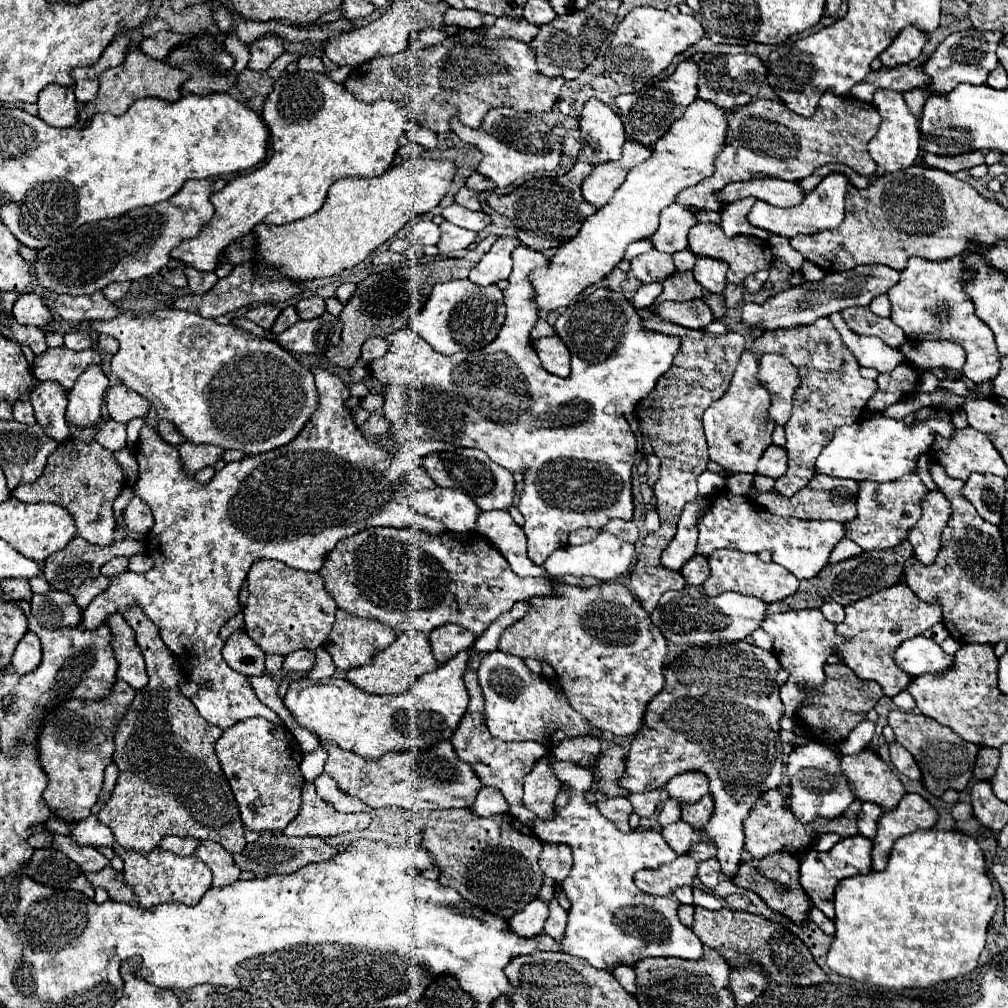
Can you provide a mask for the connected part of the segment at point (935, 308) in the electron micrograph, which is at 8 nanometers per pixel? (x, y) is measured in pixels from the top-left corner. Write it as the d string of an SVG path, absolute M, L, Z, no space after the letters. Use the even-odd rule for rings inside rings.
M957 254L953 258L947 258L945 262L929 262L929 260L917 258L917 256L909 258L907 268L901 270L899 282L889 290L889 298L891 298L891 304L893 304L891 320L905 332L907 340L915 340L915 342L923 342L923 340L951 340L951 342L957 342L959 346L963 346L965 352L967 352L967 360L965 360L961 372L945 372L945 376L949 380L959 380L961 376L965 376L973 384L981 384L981 382L994 380L997 376L1000 370L1000 358L993 332L985 322L981 322L977 318L973 302L963 290L963 284L969 282L971 278L975 278L975 272L967 270L965 258L967 258L967 254Z

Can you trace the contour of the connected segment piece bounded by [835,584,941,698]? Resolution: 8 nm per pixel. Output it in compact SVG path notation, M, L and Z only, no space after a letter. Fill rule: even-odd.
M897 584L891 588L879 590L865 600L845 606L845 620L841 624L837 624L837 634L841 634L845 638L845 642L841 642L841 646L837 646L835 654L861 680L875 680L883 688L885 696L893 698L895 694L905 690L913 680L909 674L905 674L905 670L901 670L895 664L897 646L903 640L923 634L937 622L941 622L939 604L937 606L925 604L909 590L907 584Z

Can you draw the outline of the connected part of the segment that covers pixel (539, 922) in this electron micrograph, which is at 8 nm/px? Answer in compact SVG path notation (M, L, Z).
M535 898L533 902L529 902L529 906L525 906L521 912L517 912L509 920L509 926L517 936L531 938L531 936L543 932L543 924L545 924L547 916L549 916L547 904L539 898Z

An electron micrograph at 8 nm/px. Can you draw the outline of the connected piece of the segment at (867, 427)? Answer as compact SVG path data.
M931 404L937 412L937 418L915 420L907 426L903 420L893 420L887 416L869 416L861 418L857 424L841 426L835 430L833 440L821 450L817 458L817 474L827 474L835 478L851 480L873 480L873 482L891 482L905 474L917 472L917 460L921 454L927 454L935 434L953 438L955 426L951 424L953 408L943 404Z

